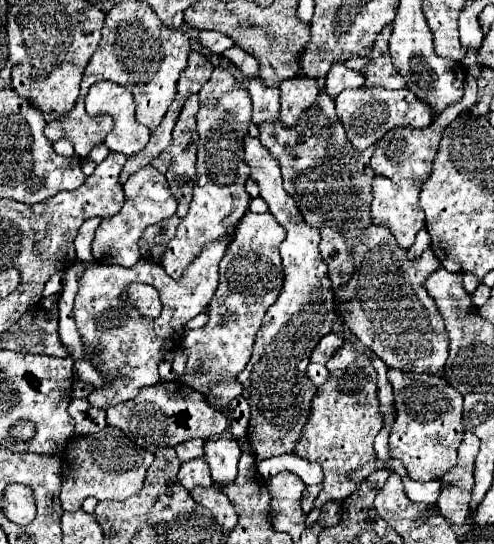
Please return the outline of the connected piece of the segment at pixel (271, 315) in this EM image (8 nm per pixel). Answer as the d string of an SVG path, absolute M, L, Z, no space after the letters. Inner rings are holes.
M252 136L244 138L244 162L248 162L250 178L258 184L260 198L266 200L266 204L270 206L270 214L288 232L286 240L280 244L280 256L282 256L282 266L284 266L284 288L282 288L278 300L266 312L262 328L256 334L252 358L246 364L246 368L240 372L240 378L238 378L238 382L244 386L242 396L248 400L250 410L252 410L246 438L252 446L252 452L254 452L256 460L260 462L260 460L266 460L266 458L272 458L272 456L294 452L296 442L300 440L300 430L308 422L310 402L312 402L312 396L316 394L316 386L306 376L306 366L310 364L310 354L312 354L314 346L320 342L320 338L324 338L332 330L332 322L336 320L336 306L334 306L334 300L332 300L332 288L330 288L330 280L328 280L328 274L326 274L328 266L320 258L320 250L318 250L320 234L318 234L316 228L304 226L304 218L300 216L300 210L296 206L296 202L282 188L280 166L274 162L270 152L260 144L260 140L252 138Z

